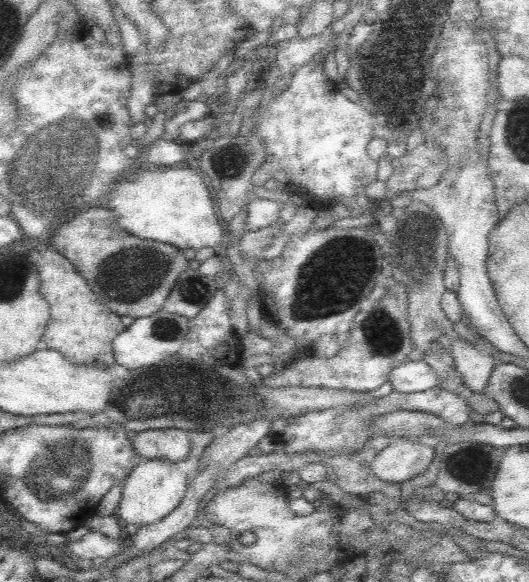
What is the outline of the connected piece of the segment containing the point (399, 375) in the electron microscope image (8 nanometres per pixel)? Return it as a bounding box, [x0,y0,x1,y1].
[388,358,439,393]

